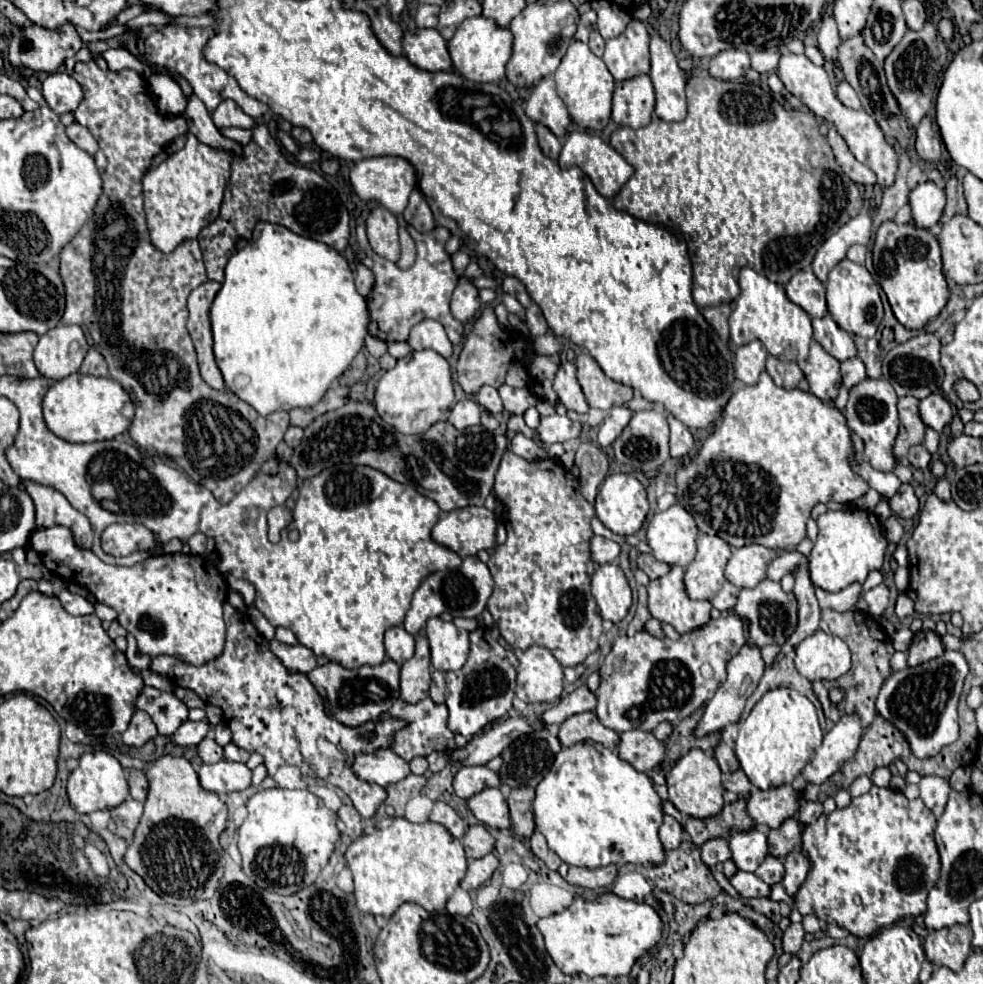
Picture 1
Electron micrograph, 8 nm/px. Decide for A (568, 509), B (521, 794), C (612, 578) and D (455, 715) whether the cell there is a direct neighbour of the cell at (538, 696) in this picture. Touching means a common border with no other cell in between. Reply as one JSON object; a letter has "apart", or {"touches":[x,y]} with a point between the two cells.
{"A":{"touches":[550,652]},"B":"apart","C":"apart","D":{"touches":[515,681]}}

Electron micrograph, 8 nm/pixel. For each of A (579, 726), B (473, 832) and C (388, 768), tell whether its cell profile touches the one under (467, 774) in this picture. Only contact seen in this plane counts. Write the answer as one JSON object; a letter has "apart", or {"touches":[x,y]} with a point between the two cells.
{"A":"apart","B":"apart","C":"apart"}

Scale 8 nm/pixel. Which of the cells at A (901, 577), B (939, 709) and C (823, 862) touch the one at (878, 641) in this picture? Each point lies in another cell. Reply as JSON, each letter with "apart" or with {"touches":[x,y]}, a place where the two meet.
{"A":"apart","B":{"touches":[879,692]},"C":"apart"}

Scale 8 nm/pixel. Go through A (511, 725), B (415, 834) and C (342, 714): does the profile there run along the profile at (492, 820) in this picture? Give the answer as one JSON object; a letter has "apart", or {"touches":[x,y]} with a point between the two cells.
{"A":"apart","B":"apart","C":"apart"}

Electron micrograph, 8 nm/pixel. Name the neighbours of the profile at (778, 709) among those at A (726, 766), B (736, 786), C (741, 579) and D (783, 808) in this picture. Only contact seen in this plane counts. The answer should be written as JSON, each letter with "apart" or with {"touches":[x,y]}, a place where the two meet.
{"A":{"touches":[735,754]},"B":{"touches":[746,776]},"C":"apart","D":{"touches":[772,788]}}

